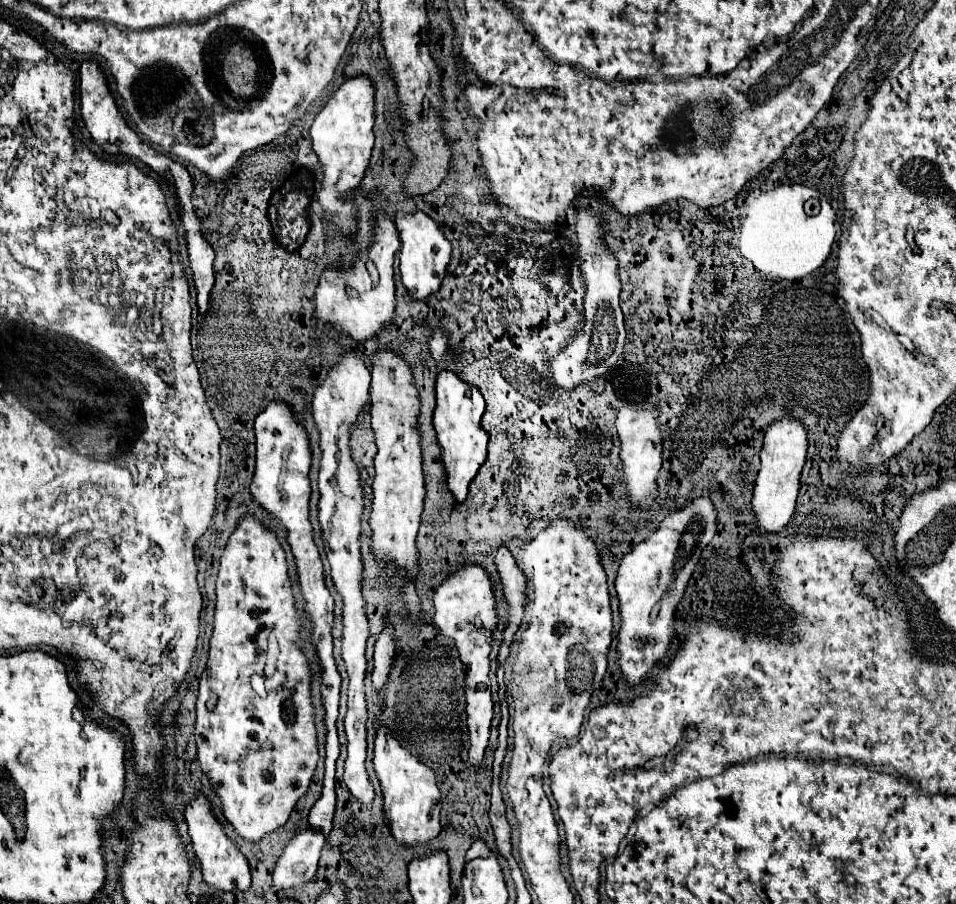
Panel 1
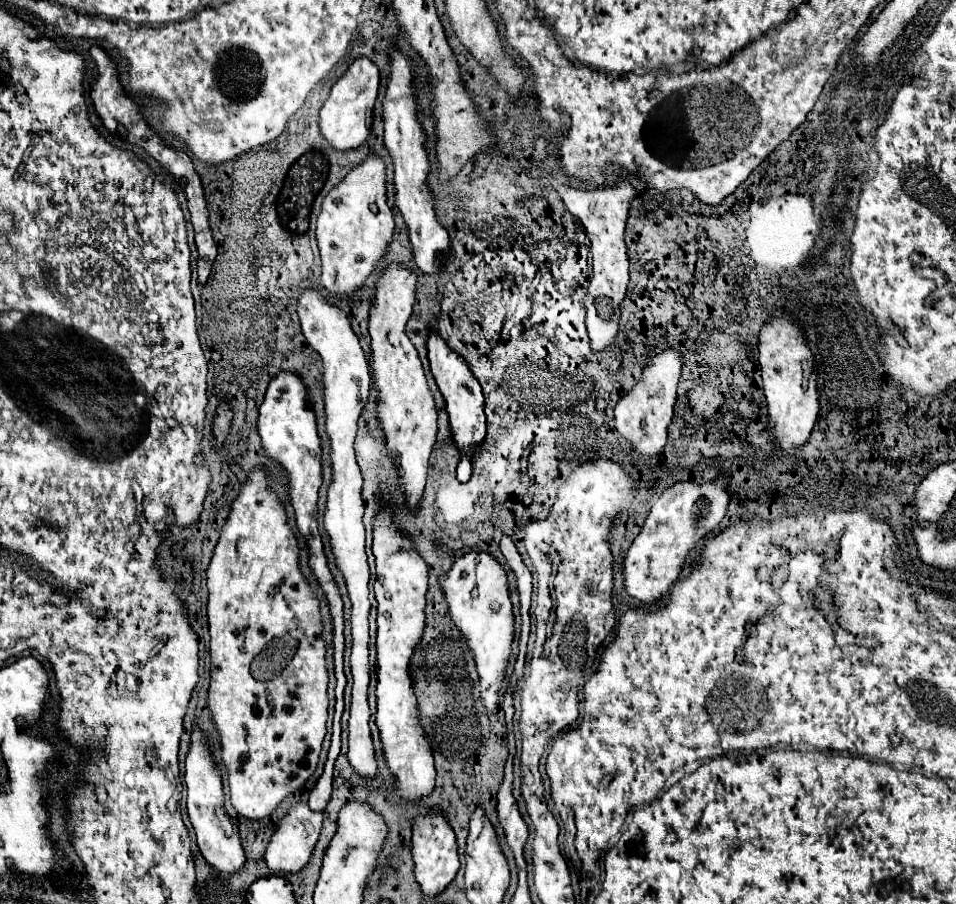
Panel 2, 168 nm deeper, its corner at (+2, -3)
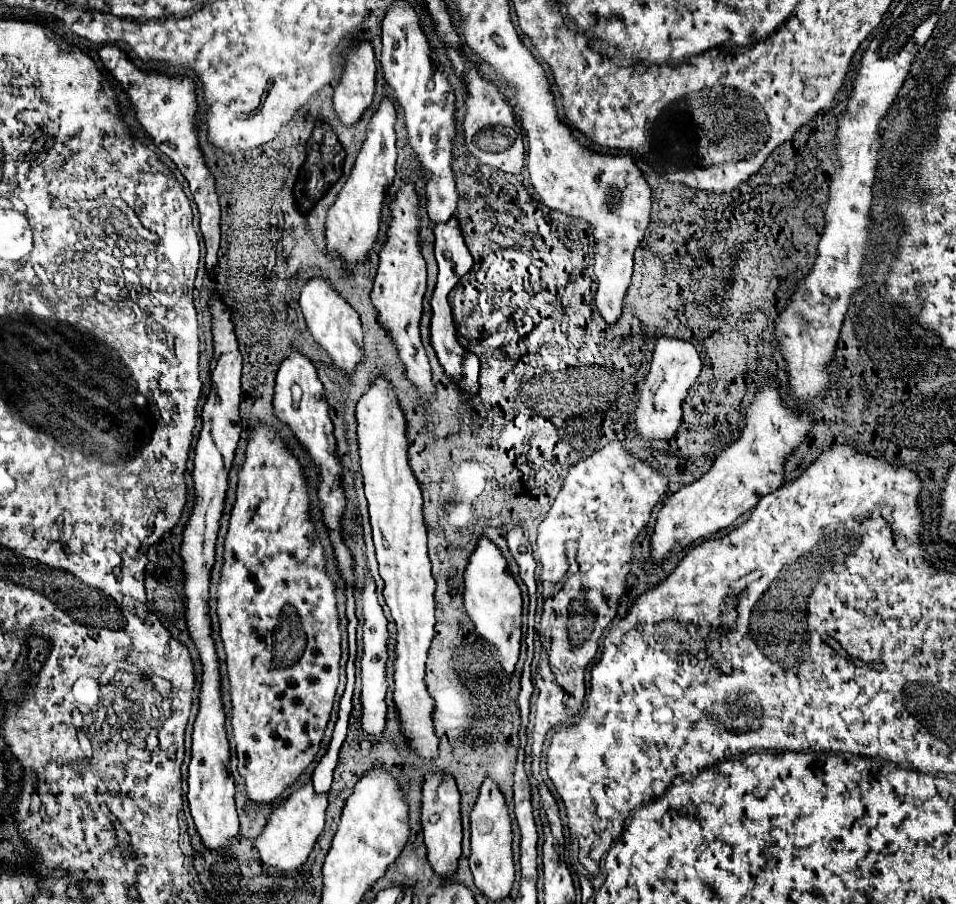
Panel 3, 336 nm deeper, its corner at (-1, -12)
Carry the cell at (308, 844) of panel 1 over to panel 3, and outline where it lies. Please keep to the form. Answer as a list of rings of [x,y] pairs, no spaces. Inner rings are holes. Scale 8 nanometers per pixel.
[[[311,782],[293,792],[281,806],[273,810],[265,830],[255,840],[255,848],[259,850],[261,860],[267,866],[275,866],[285,872],[297,870],[301,864],[305,864],[317,842],[317,836],[323,832],[325,810],[327,810],[327,794],[315,794]]]

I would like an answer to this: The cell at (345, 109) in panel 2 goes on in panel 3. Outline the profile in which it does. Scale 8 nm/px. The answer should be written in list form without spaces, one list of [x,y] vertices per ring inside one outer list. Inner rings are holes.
[[[369,42],[347,50],[345,72],[333,94],[333,108],[343,126],[361,120],[375,96],[375,56]]]

